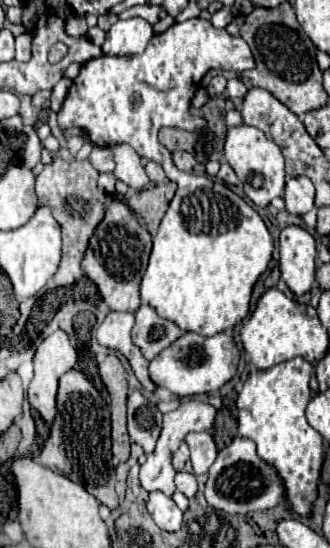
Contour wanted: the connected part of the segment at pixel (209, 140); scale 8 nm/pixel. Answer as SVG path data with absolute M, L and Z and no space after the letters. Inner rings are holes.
M217 98L207 104L209 108L203 108L201 114L209 114L209 124L195 132L185 132L179 128L161 128L159 130L159 142L165 144L169 150L187 150L191 152L197 162L205 164L209 160L219 160L223 156L223 144L225 144L225 100Z

